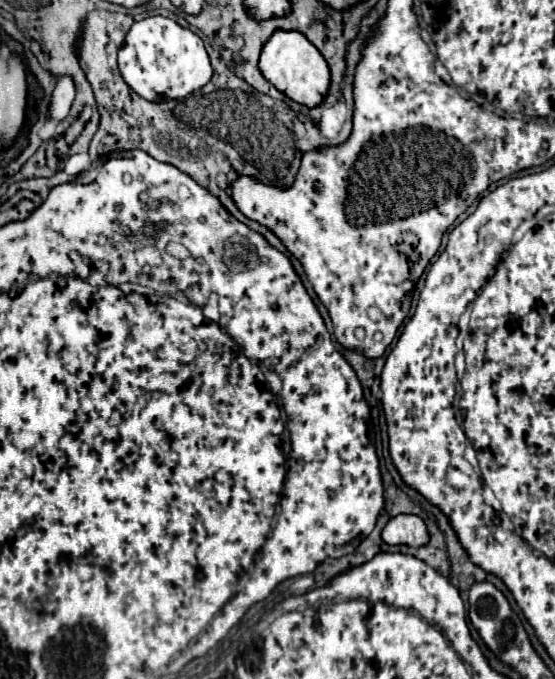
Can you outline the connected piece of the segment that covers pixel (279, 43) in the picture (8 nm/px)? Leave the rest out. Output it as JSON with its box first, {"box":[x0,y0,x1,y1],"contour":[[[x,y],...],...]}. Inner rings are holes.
{"box":[259,30,331,108],"contour":[[[277,30],[269,38],[269,42],[263,46],[259,70],[287,98],[291,98],[307,108],[319,106],[329,92],[329,84],[331,84],[329,66],[327,66],[325,58],[321,58],[321,52],[301,32]]]}

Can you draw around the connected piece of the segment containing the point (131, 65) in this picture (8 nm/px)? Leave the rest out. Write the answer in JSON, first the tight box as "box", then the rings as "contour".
{"box":[119,16,213,102],"contour":[[[163,16],[145,18],[131,26],[119,50],[119,72],[125,84],[149,102],[183,98],[205,86],[213,76],[203,40],[191,30]]]}

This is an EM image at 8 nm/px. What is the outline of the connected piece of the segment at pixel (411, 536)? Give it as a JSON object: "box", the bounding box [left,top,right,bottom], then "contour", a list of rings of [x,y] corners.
{"box":[383,516,429,546],"contour":[[[395,516],[387,522],[383,530],[383,540],[387,544],[407,544],[407,546],[423,546],[429,542],[427,528],[417,516]]]}

